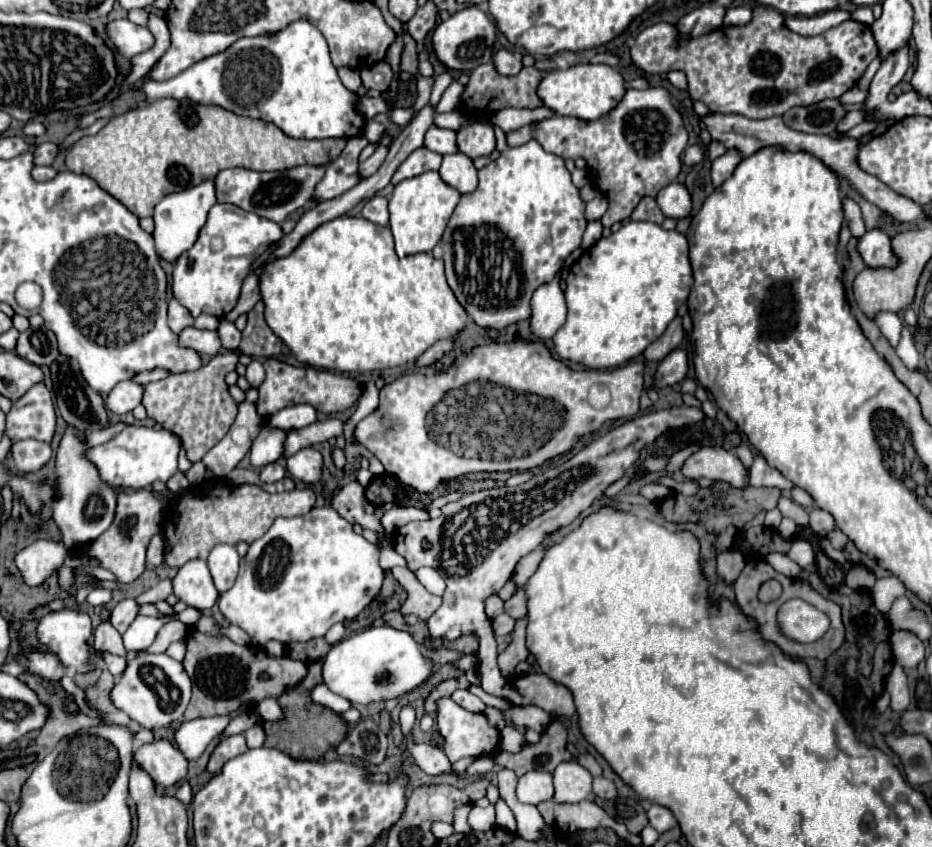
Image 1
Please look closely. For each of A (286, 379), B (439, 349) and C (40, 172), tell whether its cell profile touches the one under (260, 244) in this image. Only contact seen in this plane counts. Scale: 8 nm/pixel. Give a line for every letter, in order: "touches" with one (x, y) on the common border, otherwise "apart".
A: apart
B: apart
C: apart

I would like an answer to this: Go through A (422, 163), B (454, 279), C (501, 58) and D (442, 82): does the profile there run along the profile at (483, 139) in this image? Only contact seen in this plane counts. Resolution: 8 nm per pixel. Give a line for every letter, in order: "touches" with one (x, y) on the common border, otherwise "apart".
A: apart
B: touches (494, 135)
C: apart
D: apart

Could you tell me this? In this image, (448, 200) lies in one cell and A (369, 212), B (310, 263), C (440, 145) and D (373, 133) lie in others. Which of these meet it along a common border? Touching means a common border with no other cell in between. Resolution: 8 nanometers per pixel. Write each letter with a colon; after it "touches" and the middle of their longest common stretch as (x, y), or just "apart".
A: touches (388, 211)
B: touches (395, 249)
C: apart
D: apart

